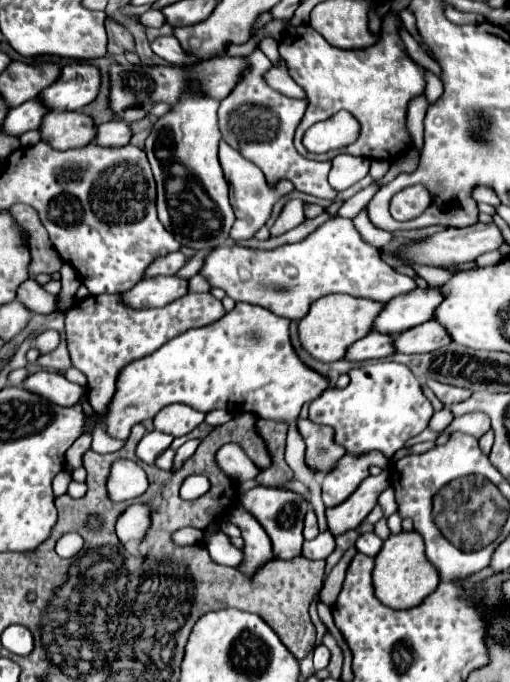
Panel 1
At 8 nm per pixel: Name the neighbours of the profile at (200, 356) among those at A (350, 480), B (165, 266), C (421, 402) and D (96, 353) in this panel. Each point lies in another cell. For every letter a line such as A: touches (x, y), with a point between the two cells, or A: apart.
A: touches (321, 492)
B: apart
C: touches (320, 394)
D: touches (152, 353)

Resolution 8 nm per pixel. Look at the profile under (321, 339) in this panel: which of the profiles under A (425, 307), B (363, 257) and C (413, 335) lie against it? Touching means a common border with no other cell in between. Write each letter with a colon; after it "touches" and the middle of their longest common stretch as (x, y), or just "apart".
A: touches (376, 316)
B: touches (339, 293)
C: apart

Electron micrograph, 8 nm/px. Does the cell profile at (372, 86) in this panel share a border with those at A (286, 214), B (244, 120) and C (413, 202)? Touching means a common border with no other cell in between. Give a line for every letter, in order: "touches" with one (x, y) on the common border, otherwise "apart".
A: apart
B: touches (294, 144)
C: apart

